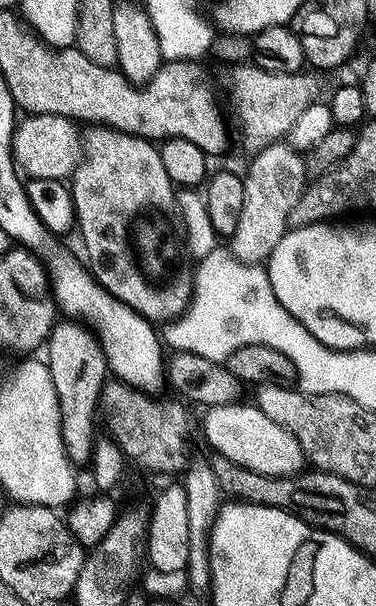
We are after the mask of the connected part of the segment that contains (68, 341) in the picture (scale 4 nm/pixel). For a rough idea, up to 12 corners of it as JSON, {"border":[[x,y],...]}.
{"border":[[57,321],[46,363],[65,452],[93,461],[108,365],[97,335]]}

